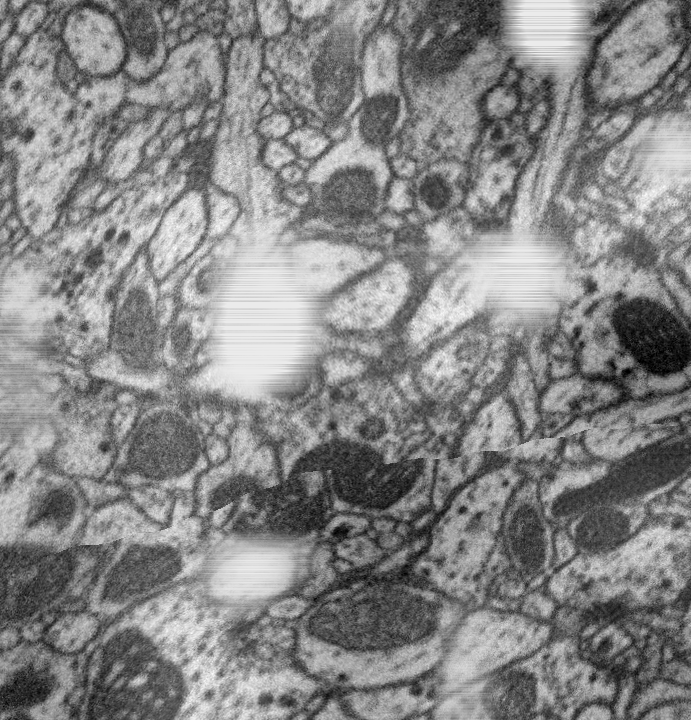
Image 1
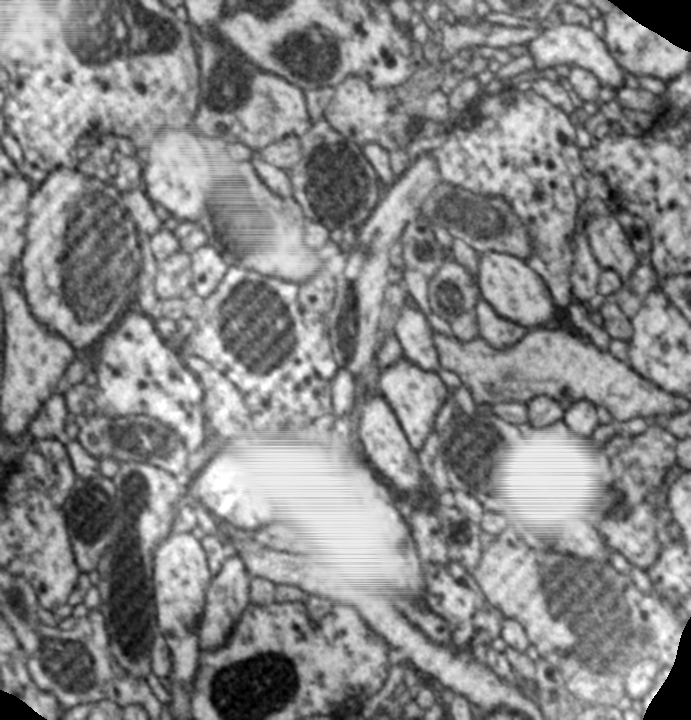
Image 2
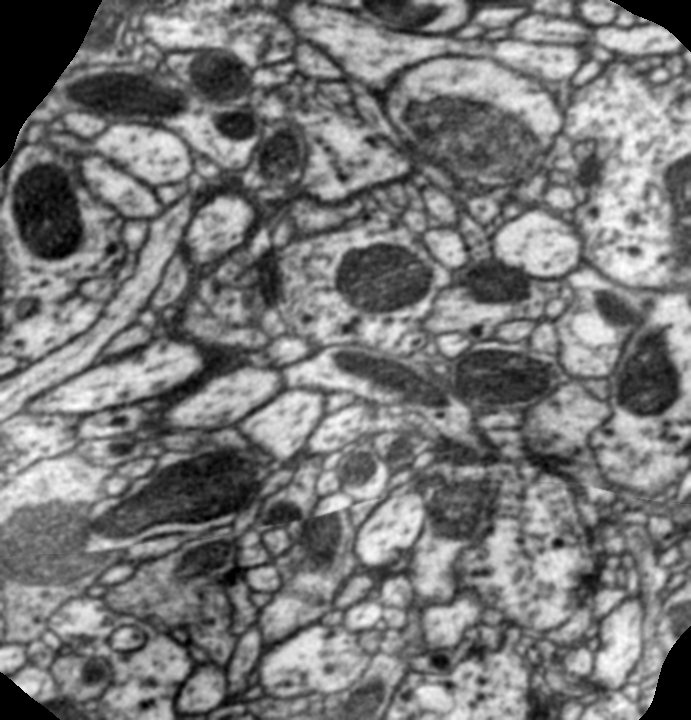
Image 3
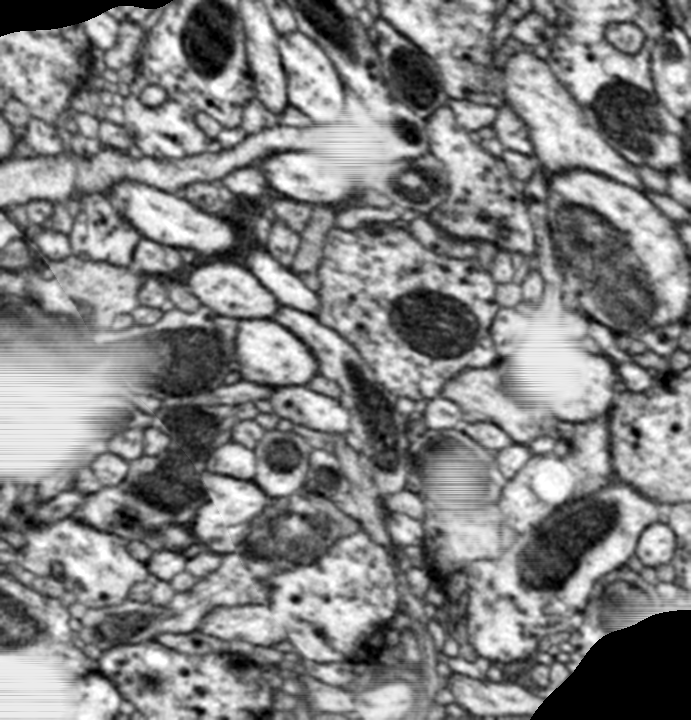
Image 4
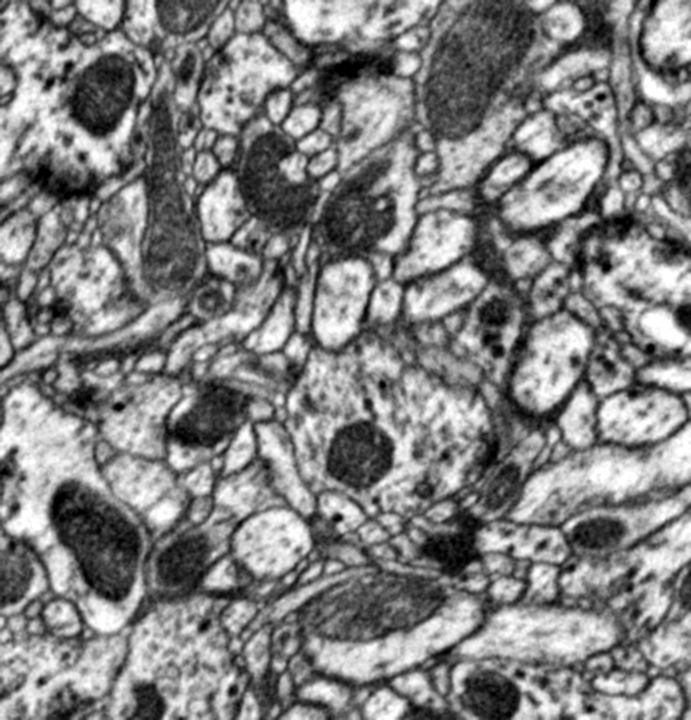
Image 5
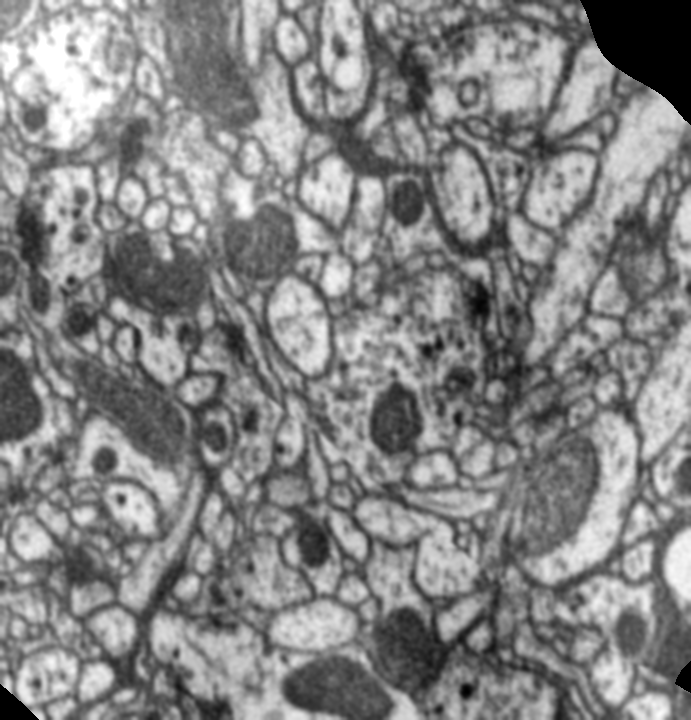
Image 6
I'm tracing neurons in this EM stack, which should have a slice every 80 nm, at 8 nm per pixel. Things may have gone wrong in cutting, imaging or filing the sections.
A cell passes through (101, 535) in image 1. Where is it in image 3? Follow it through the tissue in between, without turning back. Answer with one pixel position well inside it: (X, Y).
(591, 334)

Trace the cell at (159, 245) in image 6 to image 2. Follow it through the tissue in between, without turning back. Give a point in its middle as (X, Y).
(549, 361)

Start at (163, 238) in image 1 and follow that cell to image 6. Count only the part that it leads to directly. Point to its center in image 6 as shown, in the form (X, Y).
(163, 349)

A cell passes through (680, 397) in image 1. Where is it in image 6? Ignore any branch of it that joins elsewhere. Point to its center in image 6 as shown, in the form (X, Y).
(561, 184)

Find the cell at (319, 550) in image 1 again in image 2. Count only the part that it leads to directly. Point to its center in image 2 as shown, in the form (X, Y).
(145, 219)

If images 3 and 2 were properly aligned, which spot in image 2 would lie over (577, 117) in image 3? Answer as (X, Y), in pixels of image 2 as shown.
(57, 158)

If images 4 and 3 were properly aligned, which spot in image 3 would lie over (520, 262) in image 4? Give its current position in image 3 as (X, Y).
(402, 182)

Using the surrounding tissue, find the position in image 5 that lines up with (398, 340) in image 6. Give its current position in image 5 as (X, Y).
(407, 412)

